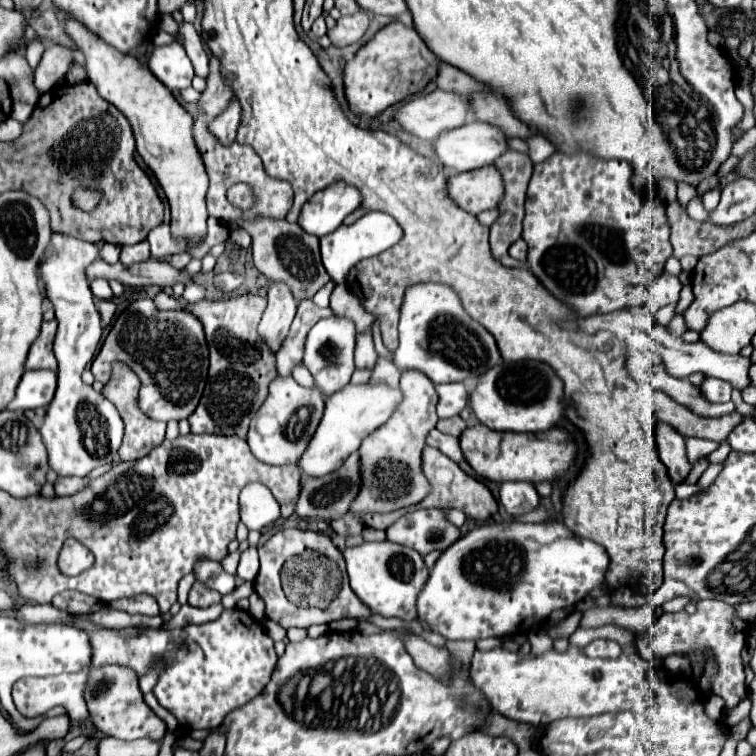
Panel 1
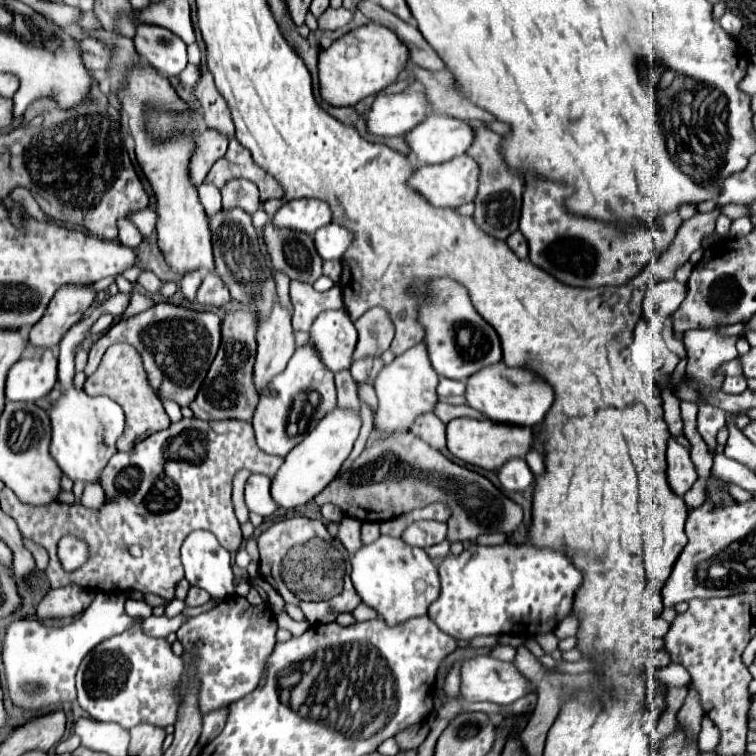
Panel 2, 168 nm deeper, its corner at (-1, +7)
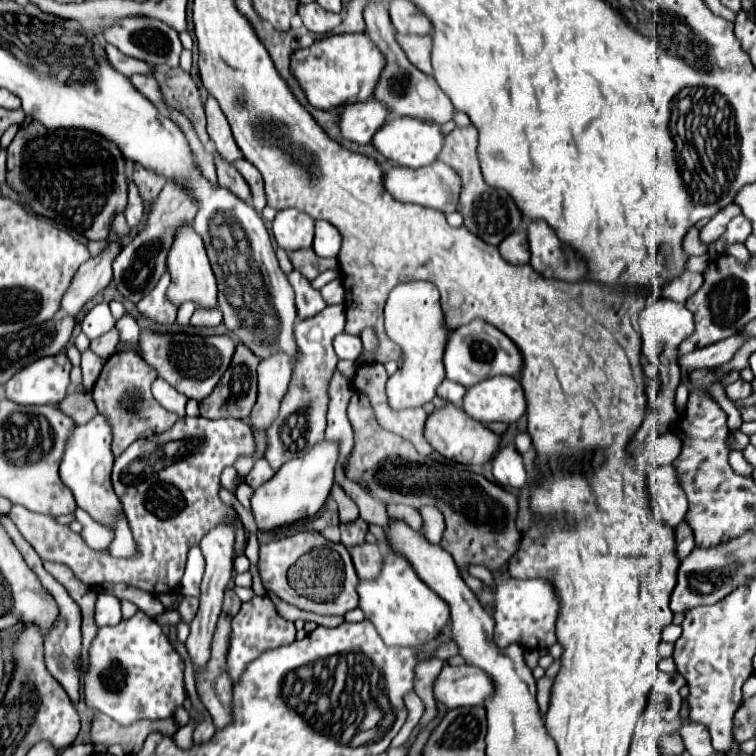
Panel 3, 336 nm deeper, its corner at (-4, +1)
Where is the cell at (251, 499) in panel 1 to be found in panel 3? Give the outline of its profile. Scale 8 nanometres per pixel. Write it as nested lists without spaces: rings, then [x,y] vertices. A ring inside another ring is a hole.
[[[259,457],[255,461],[255,467],[251,469],[251,473],[245,477],[245,483],[251,487],[251,489],[257,489],[261,487],[263,483],[267,483],[267,479],[271,479],[275,475],[275,471],[271,469],[271,465],[267,463],[265,457]]]

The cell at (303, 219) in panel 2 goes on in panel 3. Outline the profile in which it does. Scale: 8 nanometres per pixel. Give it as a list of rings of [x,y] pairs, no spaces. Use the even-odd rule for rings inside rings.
[[[281,209],[273,219],[273,235],[277,245],[285,251],[311,247],[315,237],[315,219],[299,209]]]

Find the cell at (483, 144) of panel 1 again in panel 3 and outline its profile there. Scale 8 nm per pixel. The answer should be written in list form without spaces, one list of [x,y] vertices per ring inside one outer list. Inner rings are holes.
[[[395,117],[391,119],[391,123],[387,123],[387,127],[383,127],[383,131],[375,133],[373,145],[389,159],[395,161],[397,165],[403,167],[427,167],[433,161],[437,161],[441,149],[445,143],[445,135],[441,133],[441,127],[433,121],[421,121],[421,119],[413,119],[413,117]]]

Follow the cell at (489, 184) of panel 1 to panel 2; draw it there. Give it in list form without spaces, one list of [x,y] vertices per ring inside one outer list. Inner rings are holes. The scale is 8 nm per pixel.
[[[464,155],[464,157],[454,157],[452,161],[440,165],[418,165],[412,177],[408,179],[408,187],[420,193],[434,207],[460,207],[464,203],[474,201],[476,187],[478,187],[478,173],[480,167],[476,165],[476,161]]]

